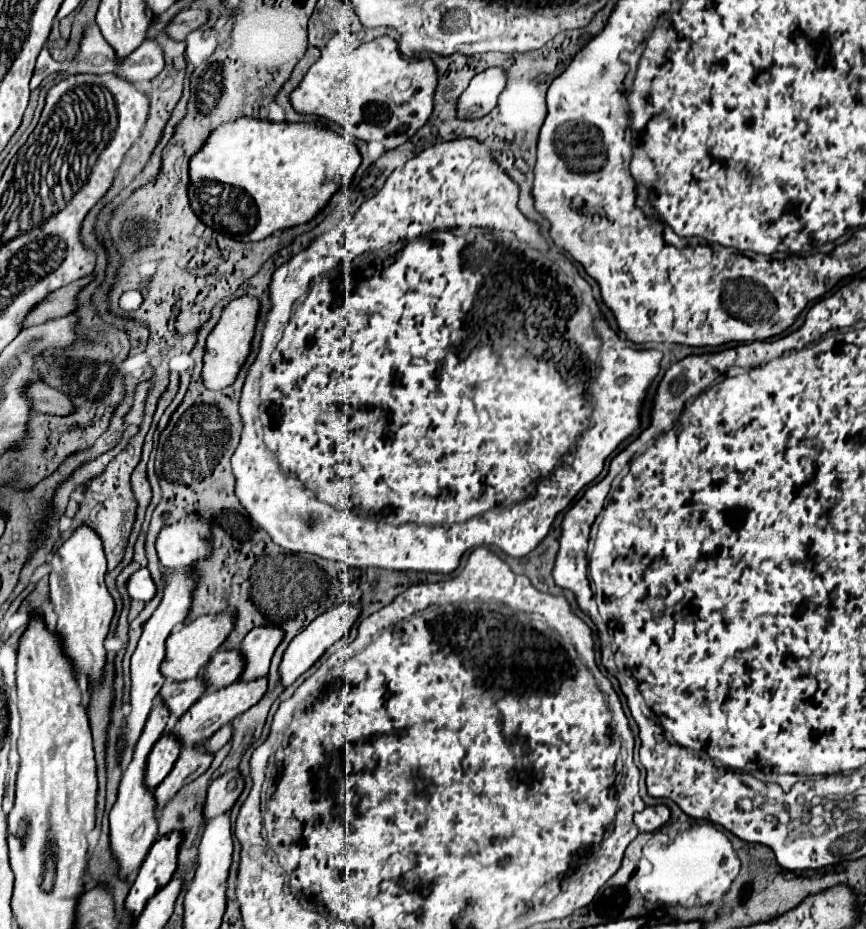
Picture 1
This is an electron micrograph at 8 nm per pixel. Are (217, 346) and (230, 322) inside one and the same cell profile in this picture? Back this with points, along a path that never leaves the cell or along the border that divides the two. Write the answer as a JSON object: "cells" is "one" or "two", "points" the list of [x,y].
{"cells":"one","points":[[228,336]]}

